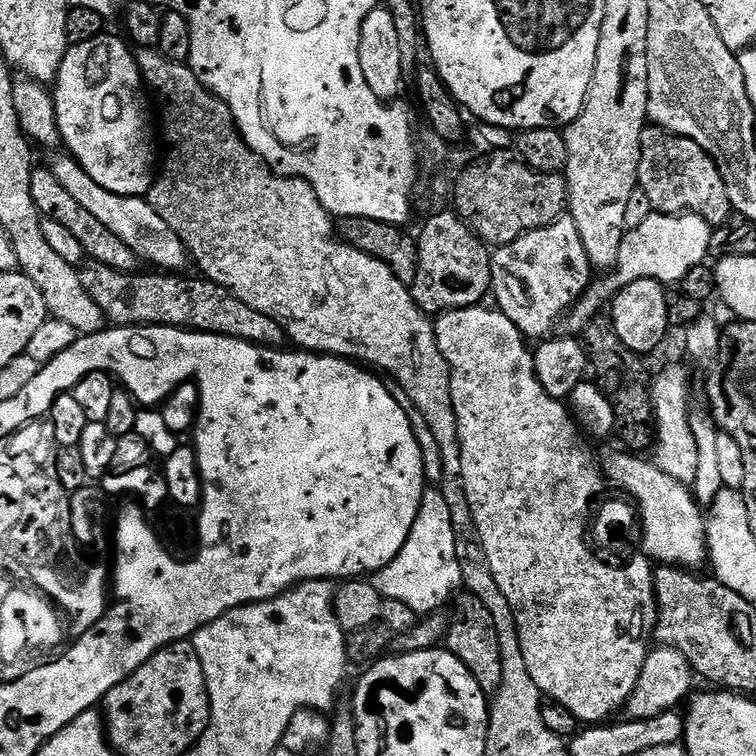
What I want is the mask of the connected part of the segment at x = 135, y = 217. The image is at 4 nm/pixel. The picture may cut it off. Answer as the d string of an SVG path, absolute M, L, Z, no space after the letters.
M63 155L56 161L51 161L52 173L54 178L58 178L58 182L62 182L62 186L66 186L66 191L76 199L78 206L82 206L82 210L90 210L90 214L94 214L94 218L98 218L102 226L114 230L114 234L118 234L118 238L122 238L122 242L126 242L126 246L130 246L141 261L149 260L156 267L153 269L163 270L168 274L185 271L184 267L190 264L188 247L168 225L166 218L162 218L162 214L158 214L158 210L148 204L145 197L110 194L110 190L98 186L98 182L94 182L94 178L90 178L90 174L86 174L84 167L72 159L71 155Z

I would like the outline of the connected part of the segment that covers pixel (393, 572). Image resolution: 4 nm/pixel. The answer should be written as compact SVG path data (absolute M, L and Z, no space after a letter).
M425 487L424 500L420 503L410 538L398 555L370 581L387 599L406 602L406 606L418 614L439 613L443 604L447 605L461 591L464 579L456 549L454 522L439 487Z

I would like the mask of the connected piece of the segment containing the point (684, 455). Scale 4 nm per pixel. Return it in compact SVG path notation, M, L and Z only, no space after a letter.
M672 364L660 377L655 377L652 389L652 414L656 428L656 467L670 478L692 486L698 473L699 450L692 423L694 416L688 413L688 372L680 364Z

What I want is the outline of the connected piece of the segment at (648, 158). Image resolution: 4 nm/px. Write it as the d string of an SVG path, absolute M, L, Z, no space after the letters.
M645 127L638 162L638 188L650 198L653 213L662 216L701 216L713 226L725 224L733 215L726 182L706 150L685 136L664 128Z

